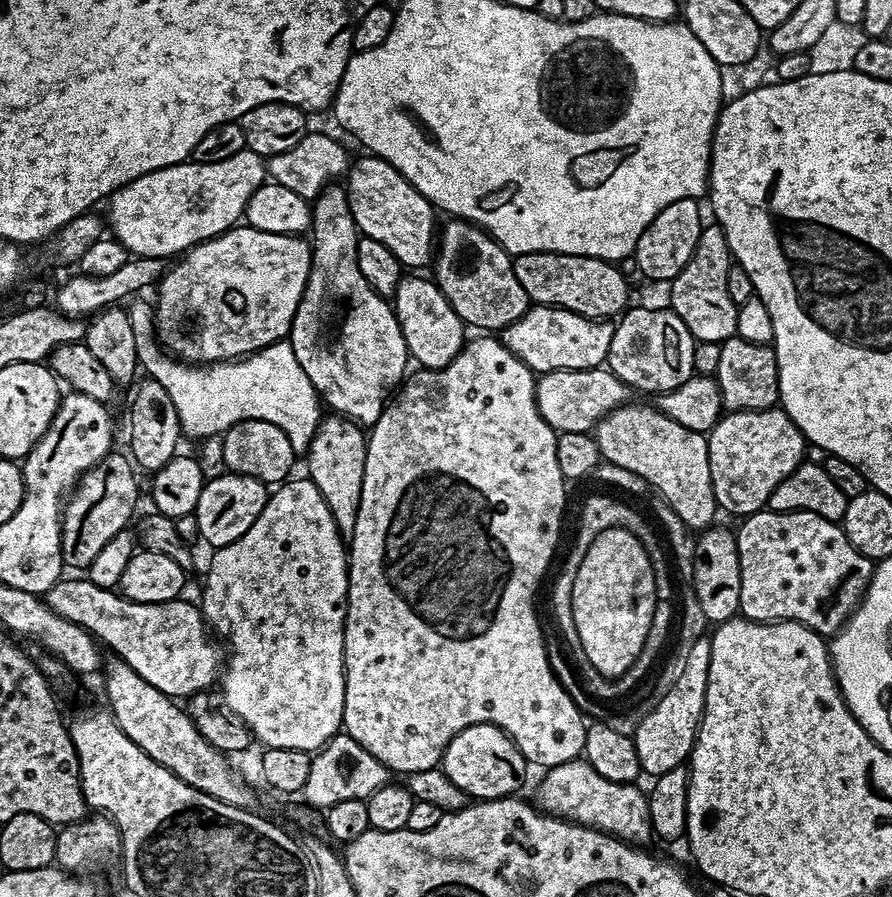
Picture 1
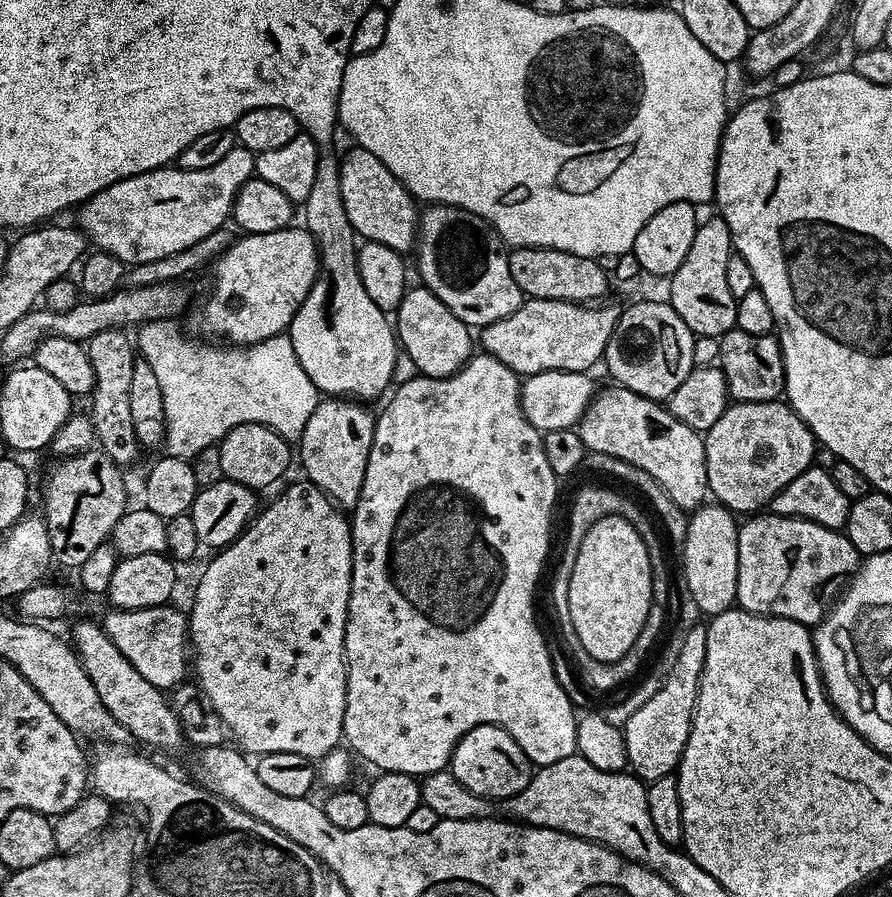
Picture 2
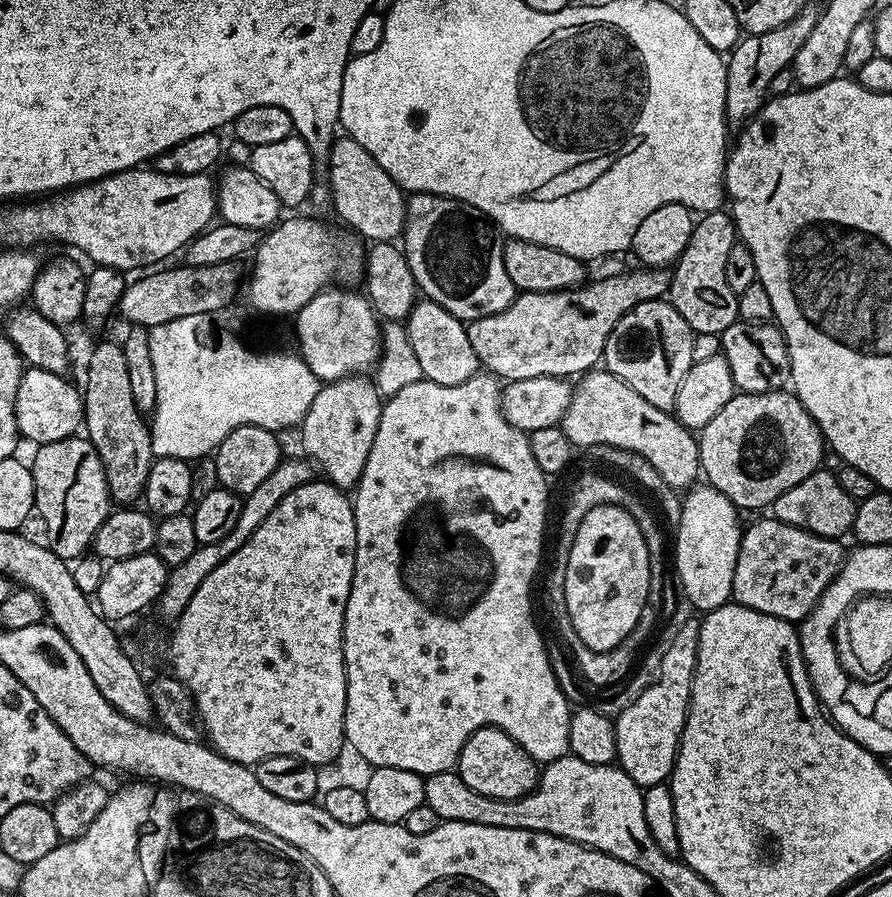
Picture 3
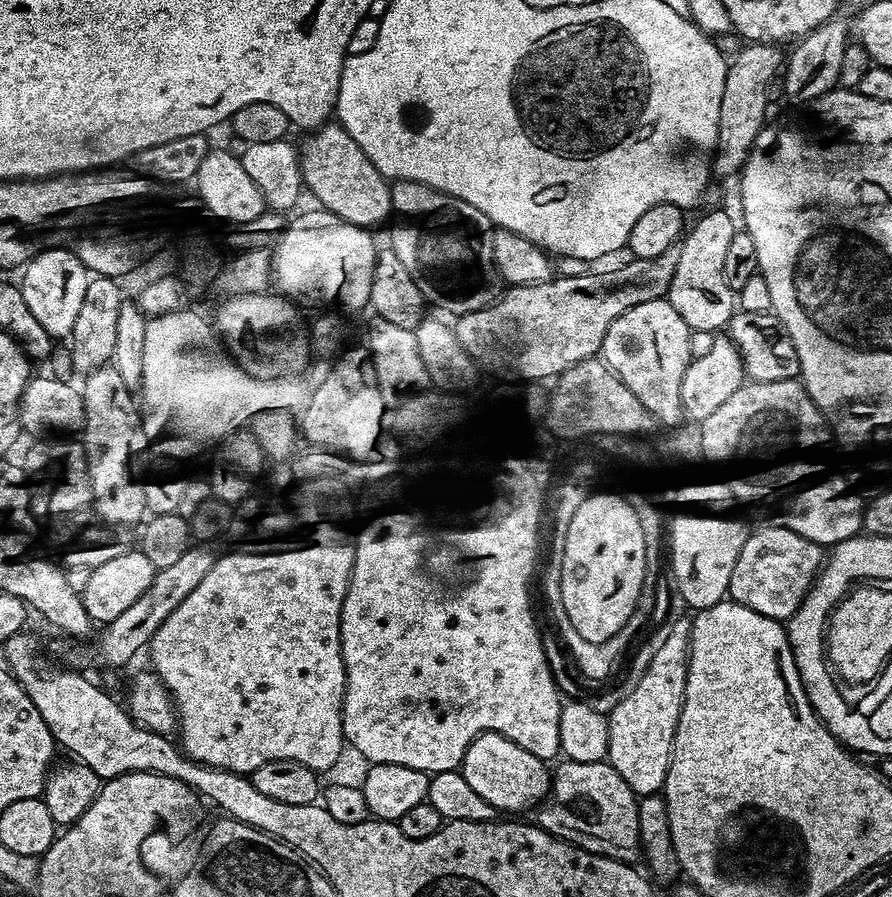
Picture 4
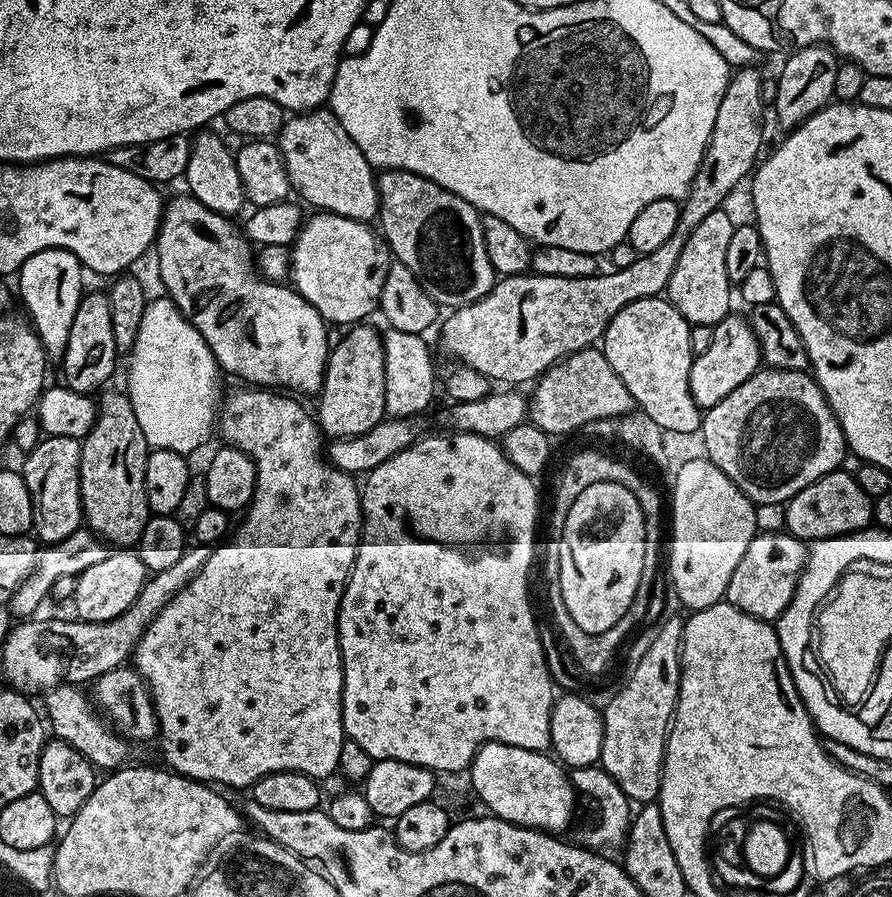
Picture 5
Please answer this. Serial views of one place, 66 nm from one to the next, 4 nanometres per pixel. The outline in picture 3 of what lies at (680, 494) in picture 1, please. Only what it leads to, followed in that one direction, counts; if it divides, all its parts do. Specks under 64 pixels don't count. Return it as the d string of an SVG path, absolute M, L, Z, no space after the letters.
M593 370L583 373L575 381L570 406L566 408L559 426L577 449L622 448L642 454L646 462L650 462L650 466L654 466L654 470L666 478L671 488L691 489L701 475L697 437L672 412L663 412L658 410L658 406L650 406L650 402L646 402L638 390L630 390L622 378L610 371Z

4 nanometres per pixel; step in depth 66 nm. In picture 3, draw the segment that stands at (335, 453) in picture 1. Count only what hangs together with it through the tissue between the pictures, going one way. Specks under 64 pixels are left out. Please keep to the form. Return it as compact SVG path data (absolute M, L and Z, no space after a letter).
M364 374L325 383L314 402L310 402L306 418L298 425L300 444L304 447L303 455L328 475L325 476L327 483L341 490L352 490L359 484L370 446L374 446L374 438L378 434L381 407L380 392Z

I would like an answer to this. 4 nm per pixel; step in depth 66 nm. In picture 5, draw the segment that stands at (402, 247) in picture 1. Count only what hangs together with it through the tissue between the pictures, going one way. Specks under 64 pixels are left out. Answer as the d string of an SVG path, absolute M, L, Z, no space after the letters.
M331 110L289 115L280 127L278 147L284 159L291 191L295 195L297 192L305 205L313 204L313 209L333 212L351 220L372 222L377 219L380 199L374 169L362 150L354 146L354 138L342 130Z

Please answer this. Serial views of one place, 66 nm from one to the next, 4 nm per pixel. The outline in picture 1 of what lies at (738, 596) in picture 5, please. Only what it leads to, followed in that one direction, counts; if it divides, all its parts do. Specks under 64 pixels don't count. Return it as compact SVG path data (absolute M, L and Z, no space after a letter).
M761 510L752 516L743 517L740 529L735 529L734 535L736 545L738 546L738 558L740 559L740 577L742 578L742 590L740 591L740 611L739 615L746 620L762 620L771 622L773 620L793 620L799 624L804 624L807 628L812 628L815 632L819 632L825 638L831 638L843 628L852 612L860 605L864 599L864 592L868 588L868 583L872 577L873 561L868 560L858 550L854 550L854 546L850 542L850 538L846 538L843 527L835 520L827 520L818 514L810 514L809 512L770 512Z

